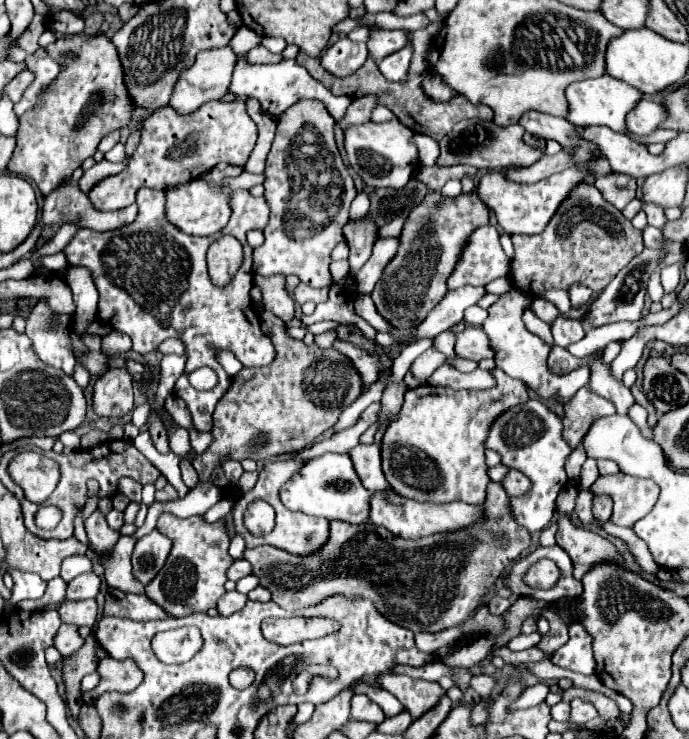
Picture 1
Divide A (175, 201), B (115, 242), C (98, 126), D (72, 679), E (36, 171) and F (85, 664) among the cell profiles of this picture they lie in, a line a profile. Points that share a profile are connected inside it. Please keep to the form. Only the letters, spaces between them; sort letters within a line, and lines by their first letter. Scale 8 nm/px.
A
B
C E
D F

